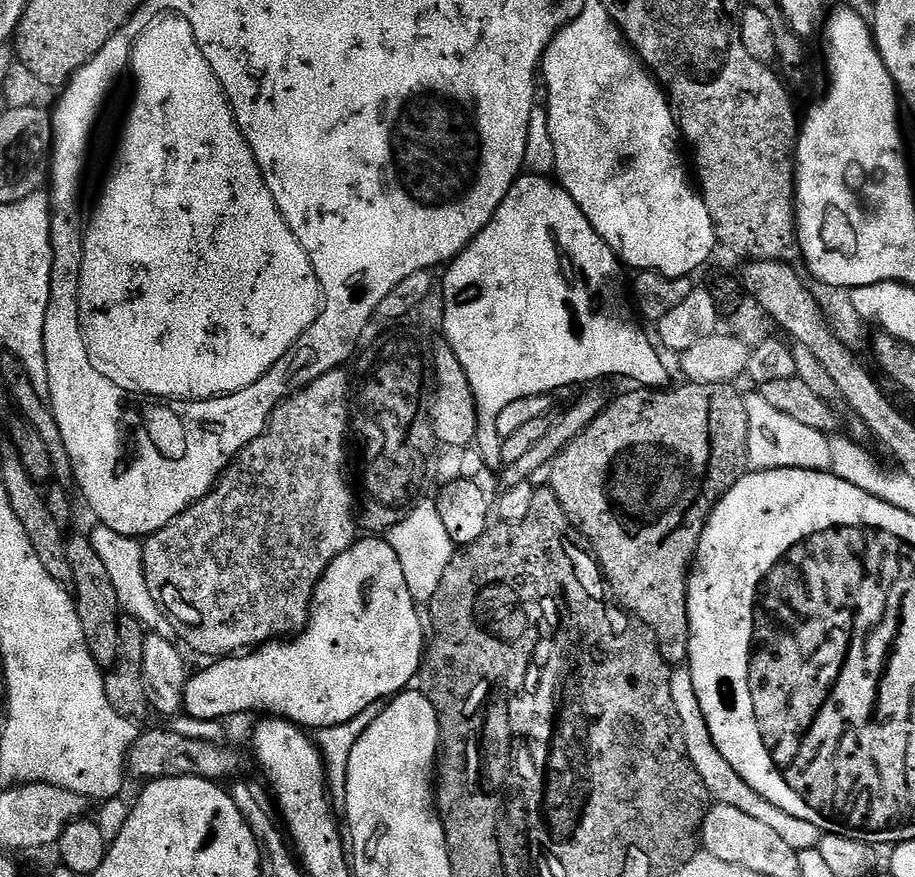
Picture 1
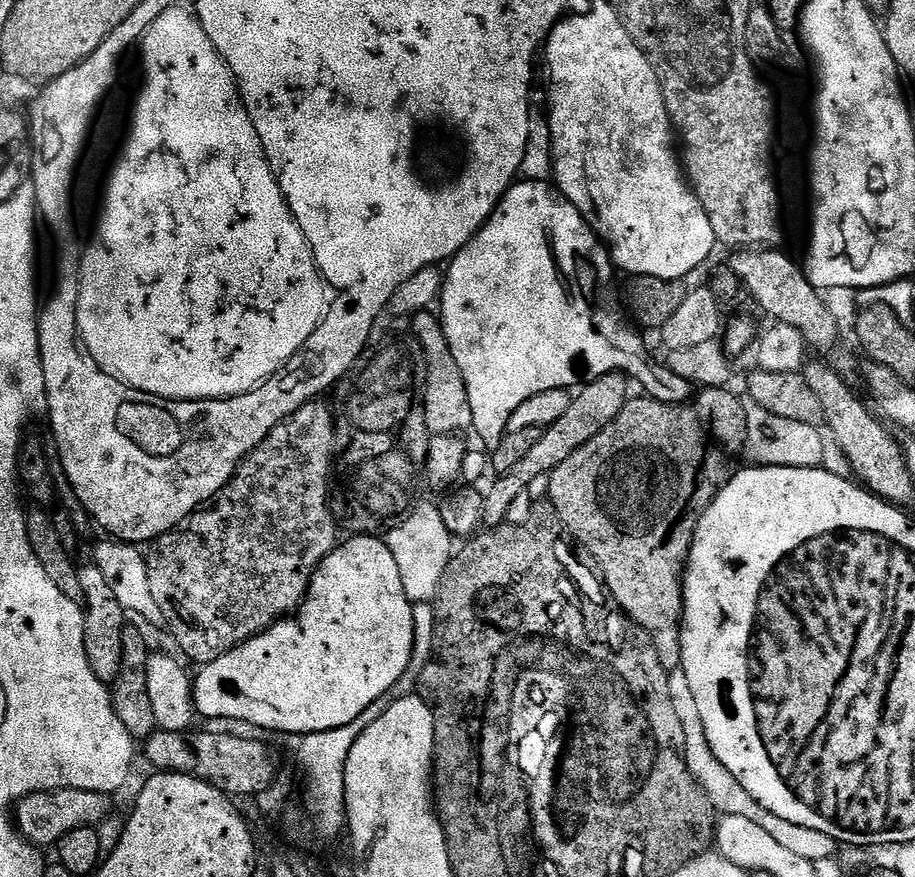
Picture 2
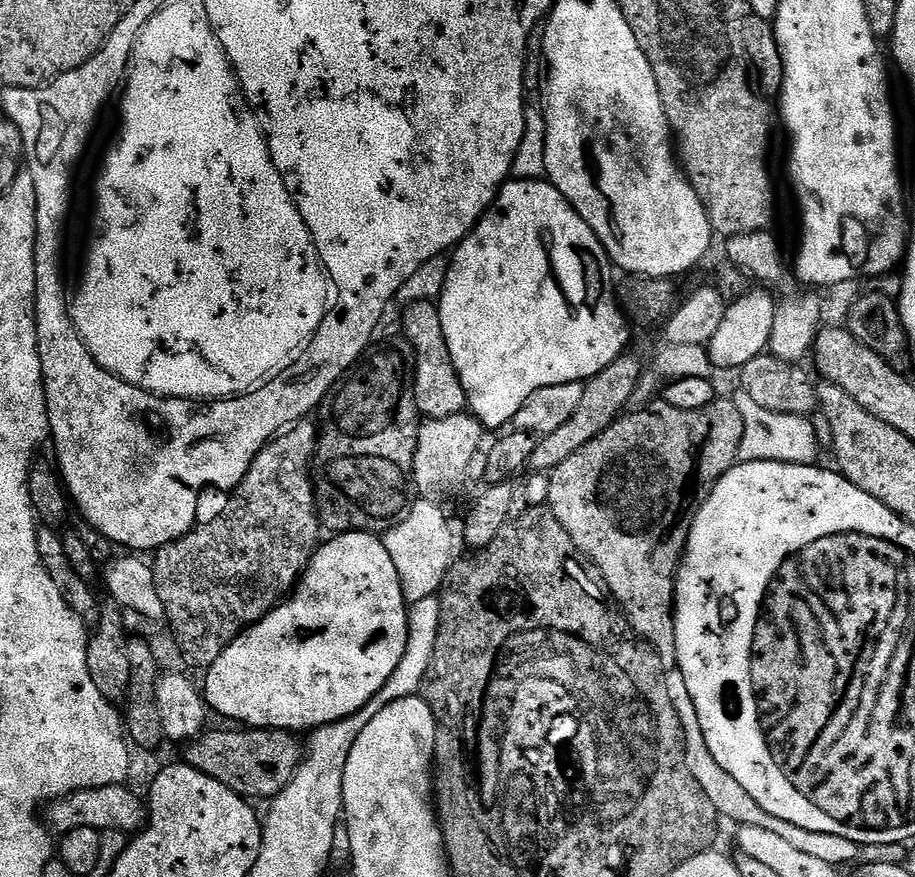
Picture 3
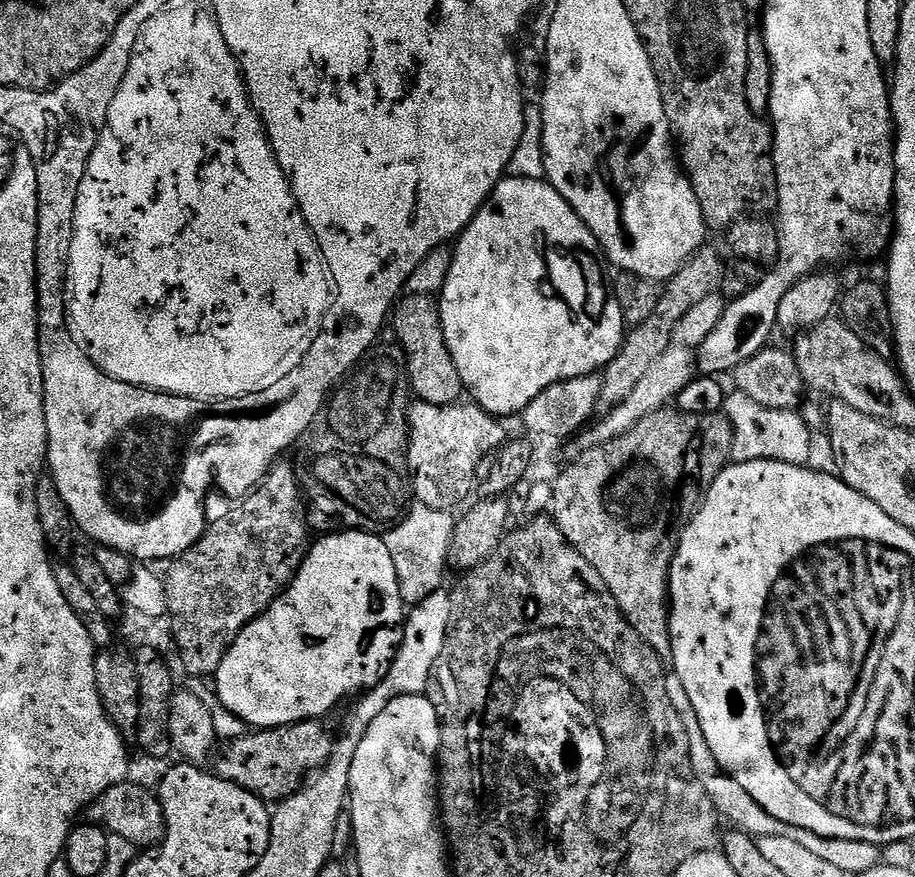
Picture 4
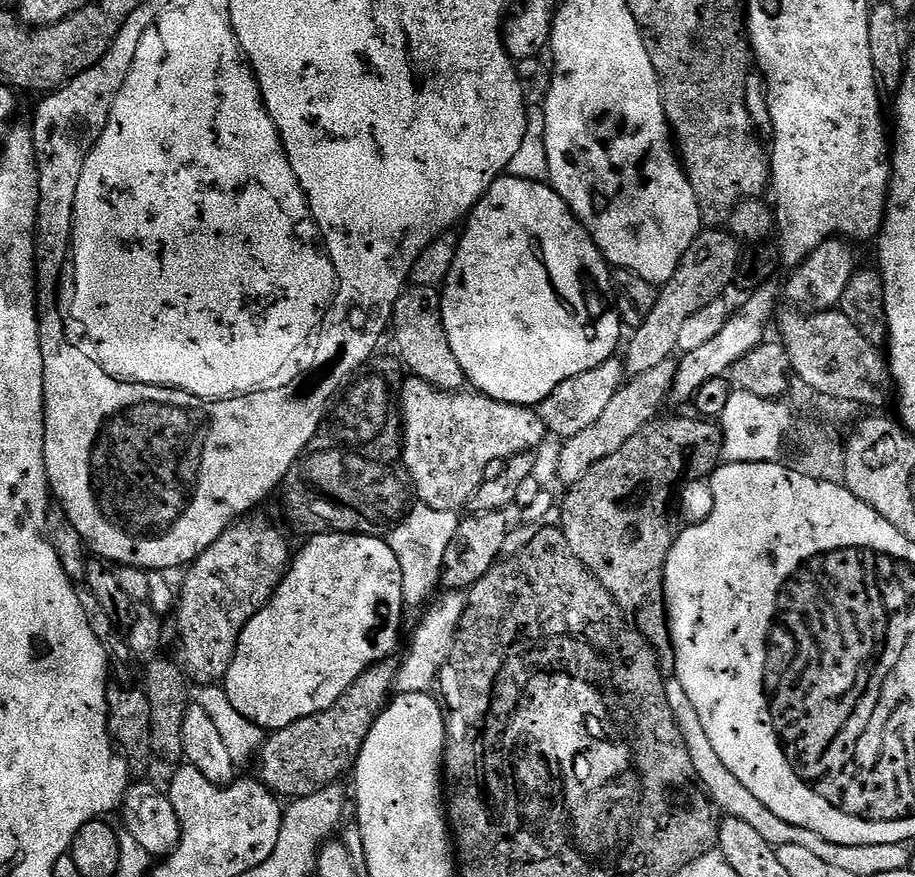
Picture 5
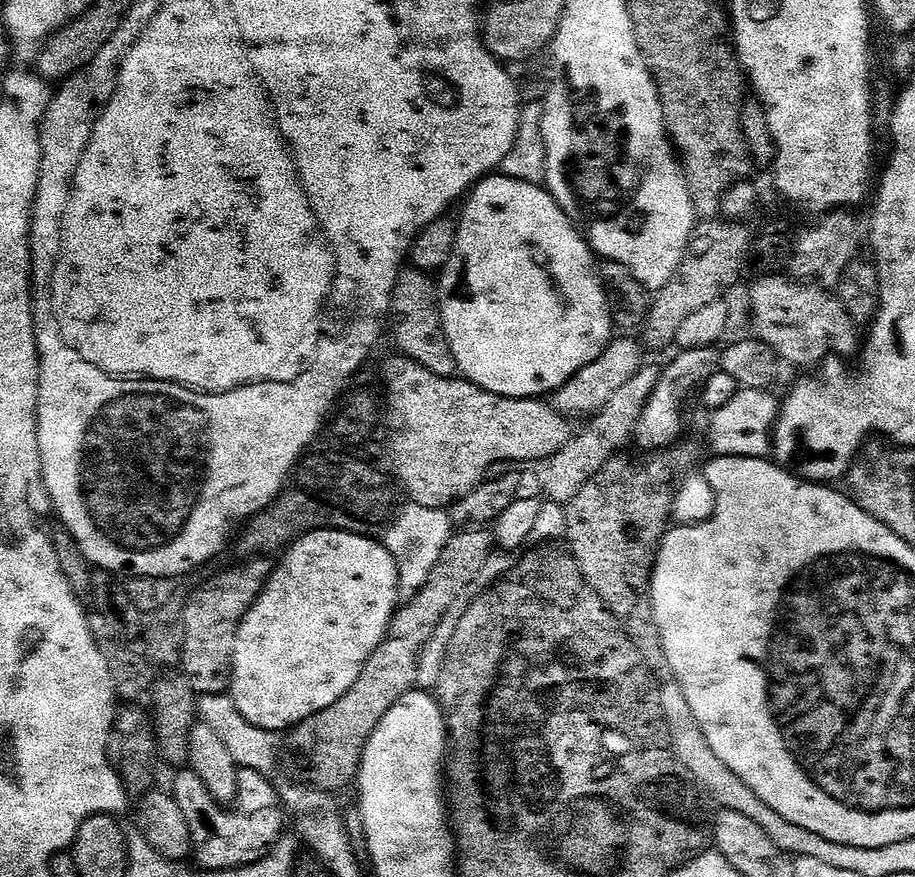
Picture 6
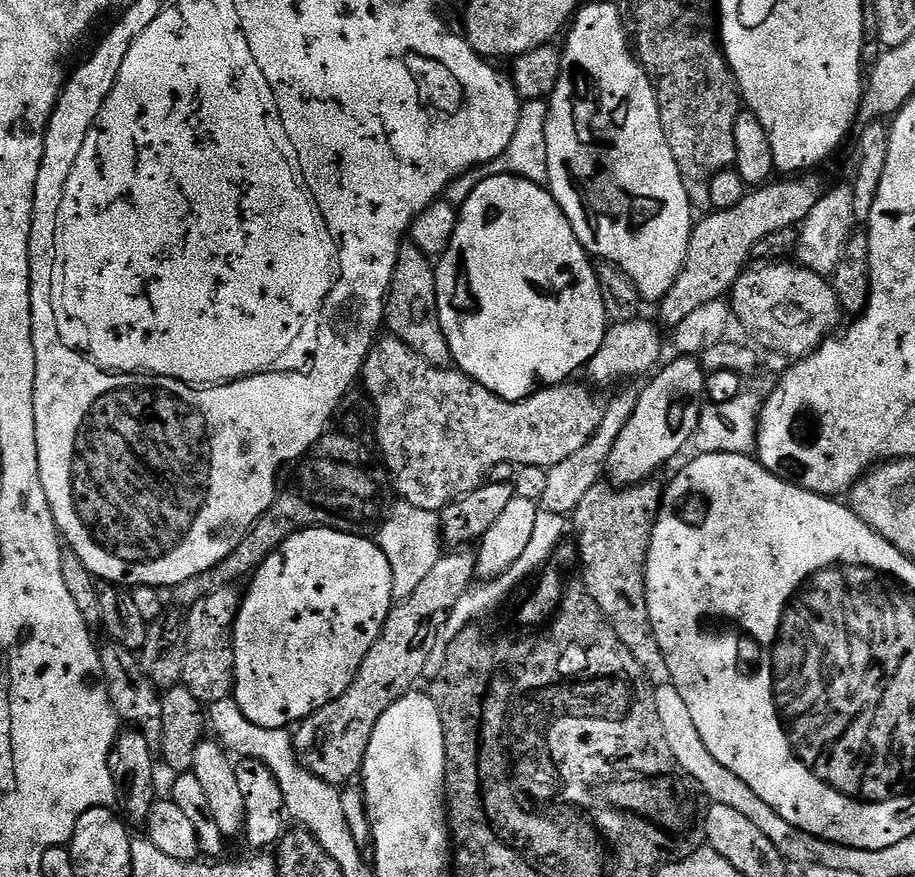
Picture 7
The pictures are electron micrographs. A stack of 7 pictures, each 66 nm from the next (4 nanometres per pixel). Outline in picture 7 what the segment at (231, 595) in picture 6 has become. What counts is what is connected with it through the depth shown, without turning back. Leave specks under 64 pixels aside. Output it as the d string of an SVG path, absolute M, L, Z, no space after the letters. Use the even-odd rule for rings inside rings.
M232 586L220 589L210 597L197 600L186 612L188 649L182 684L205 706L229 699L234 692L236 663L232 649L232 626L236 623L236 615L240 612L242 599L241 593L239 591L236 593L235 590L236 588Z

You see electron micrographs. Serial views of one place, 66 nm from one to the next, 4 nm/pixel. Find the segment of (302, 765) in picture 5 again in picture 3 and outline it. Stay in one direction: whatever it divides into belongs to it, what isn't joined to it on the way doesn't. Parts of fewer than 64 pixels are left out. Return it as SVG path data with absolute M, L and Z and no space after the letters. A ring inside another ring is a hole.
M248 728L244 732L205 731L183 750L183 759L202 774L222 782L249 801L271 801L296 776L302 763L302 748L293 733L278 728Z

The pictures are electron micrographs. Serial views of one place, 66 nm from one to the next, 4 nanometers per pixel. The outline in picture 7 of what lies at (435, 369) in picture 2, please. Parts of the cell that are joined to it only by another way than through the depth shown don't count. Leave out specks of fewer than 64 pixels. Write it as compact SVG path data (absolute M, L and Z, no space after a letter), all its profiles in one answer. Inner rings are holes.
M410 242L401 248L400 257L394 266L392 288L388 292L386 305L386 328L391 335L406 342L431 364L447 368L453 363L452 351L436 310L436 269L433 261Z

